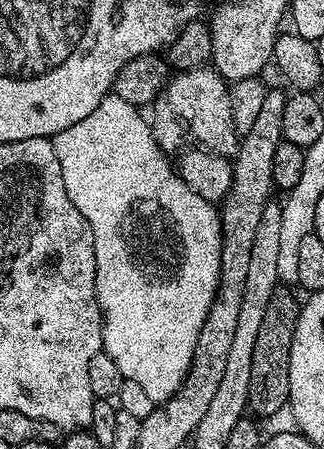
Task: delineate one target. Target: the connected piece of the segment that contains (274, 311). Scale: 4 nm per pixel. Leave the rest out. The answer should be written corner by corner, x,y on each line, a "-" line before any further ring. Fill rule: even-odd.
280,286
270,296
266,314
263,315
262,326
254,343
253,365
250,366
250,386
247,407
256,411
260,418
274,414
274,410
282,410
288,403
290,390
290,346
294,338
294,326
298,322
301,301
296,300
295,291

